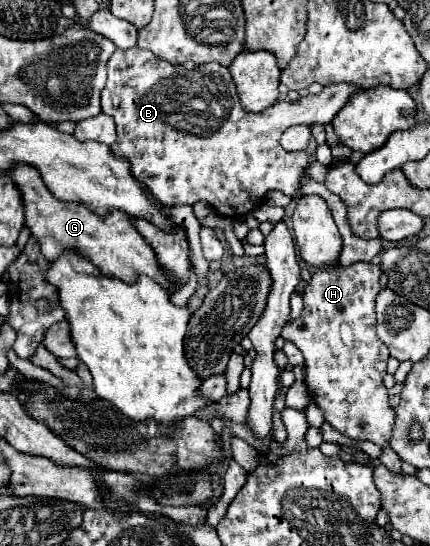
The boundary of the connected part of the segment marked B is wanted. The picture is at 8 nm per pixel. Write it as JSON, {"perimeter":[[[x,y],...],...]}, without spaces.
{"perimeter":[[[129,48],[129,50],[115,50],[113,56],[109,58],[107,62],[107,84],[101,92],[101,110],[105,114],[109,114],[113,120],[115,120],[115,126],[117,126],[117,140],[115,144],[111,146],[113,148],[113,154],[115,156],[125,156],[129,158],[129,162],[133,164],[133,176],[137,176],[137,180],[141,180],[151,192],[153,196],[163,204],[163,206],[181,206],[181,204],[195,204],[199,200],[207,202],[213,210],[217,210],[219,214],[227,216],[227,218],[241,218],[245,216],[247,212],[251,212],[253,208],[259,206],[259,202],[263,200],[263,196],[269,192],[269,190],[281,190],[283,194],[287,196],[293,196],[297,186],[299,186],[299,176],[301,176],[301,170],[307,166],[307,154],[305,152],[287,152],[281,148],[279,144],[279,138],[281,134],[293,126],[293,124],[313,124],[313,122],[321,122],[321,124],[327,124],[333,120],[333,116],[347,104],[347,100],[359,92],[365,92],[367,88],[363,86],[357,86],[357,84],[327,84],[323,86],[323,92],[319,94],[305,94],[301,96],[297,102],[291,102],[291,100],[279,100],[277,104],[273,104],[273,108],[267,108],[265,112],[261,114],[251,114],[251,112],[245,112],[239,104],[239,96],[237,96],[237,90],[235,90],[235,84],[233,84],[233,78],[231,78],[231,72],[217,64],[217,62],[211,62],[211,64],[193,64],[193,62],[183,62],[183,64],[169,64],[161,58],[155,58],[149,50],[143,50],[143,48]]]}

